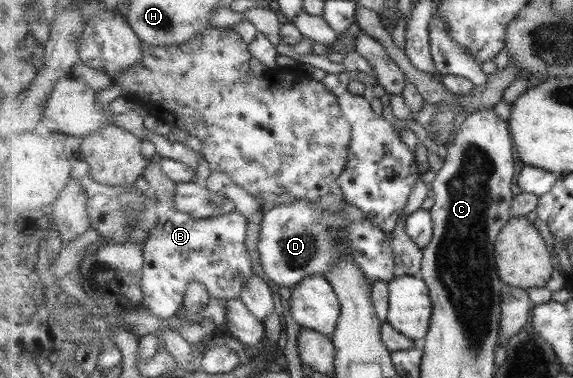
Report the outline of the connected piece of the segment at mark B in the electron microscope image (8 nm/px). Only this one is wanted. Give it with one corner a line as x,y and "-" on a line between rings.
171,208
161,214
155,231
146,240
144,250
144,267
141,272
144,299
151,313
160,318
171,318
182,308
184,296
190,282
199,281
206,286
213,299
239,299
245,285
254,277
253,260
245,244
247,236
247,218
238,211
212,216
195,218
190,214

